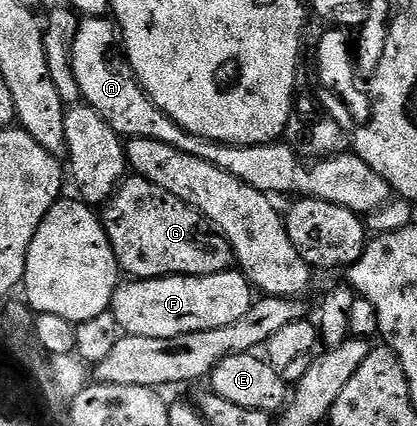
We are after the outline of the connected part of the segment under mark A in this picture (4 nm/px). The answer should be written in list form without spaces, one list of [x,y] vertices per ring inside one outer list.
[[[88,17],[81,22],[74,37],[72,68],[74,77],[78,77],[78,89],[82,89],[84,94],[83,102],[93,107],[125,140],[162,141],[184,155],[202,157],[202,161],[218,165],[218,169],[230,173],[230,177],[238,177],[238,181],[246,181],[246,185],[272,197],[292,195],[291,197],[325,199],[355,211],[361,217],[389,202],[388,183],[382,181],[382,177],[378,177],[378,173],[374,173],[374,169],[370,169],[370,165],[366,165],[366,161],[354,153],[334,155],[331,159],[311,163],[297,155],[284,141],[263,143],[257,147],[239,147],[233,143],[214,143],[210,139],[189,135],[170,117],[166,117],[166,113],[162,113],[162,109],[158,109],[141,89],[140,82],[128,63],[128,56],[122,50],[118,28],[111,18]]]

